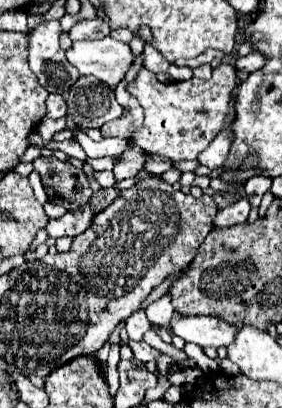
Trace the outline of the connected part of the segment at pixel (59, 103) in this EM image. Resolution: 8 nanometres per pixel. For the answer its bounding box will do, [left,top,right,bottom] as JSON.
[47,95,67,119]

